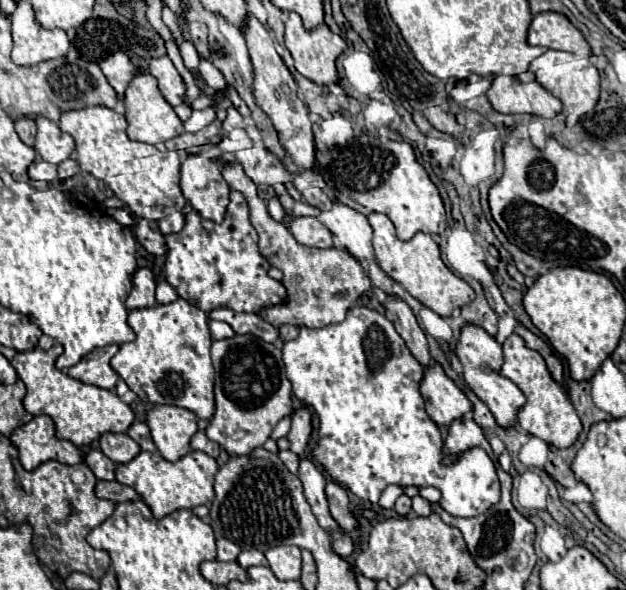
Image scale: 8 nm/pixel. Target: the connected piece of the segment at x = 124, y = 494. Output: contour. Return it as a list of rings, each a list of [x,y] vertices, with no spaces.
[[[98,480],[96,488],[94,488],[94,494],[96,494],[98,498],[112,500],[114,504],[118,504],[118,502],[126,502],[126,500],[138,500],[138,498],[140,498],[138,492],[136,492],[134,488],[124,486],[124,484],[120,484],[120,482],[116,482],[116,480],[112,480],[112,482]]]

